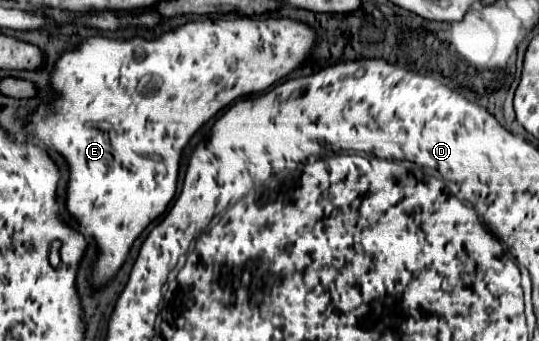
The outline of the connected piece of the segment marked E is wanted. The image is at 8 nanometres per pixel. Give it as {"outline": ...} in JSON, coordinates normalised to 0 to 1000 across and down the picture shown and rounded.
{"outline":[[[438,53],[438,59],[364,59],[364,65],[349,65],[319,94],[301,100],[297,111],[286,117],[267,117],[260,106],[241,111],[241,117],[204,117],[204,111],[163,111],[156,129],[148,129],[141,147],[119,152],[111,164],[111,176],[104,182],[104,199],[96,211],[96,258],[104,270],[111,270],[111,287],[89,311],[71,317],[59,334],[56,352],[56,399],[67,405],[74,422],[82,422],[93,440],[111,446],[130,487],[130,528],[126,528],[126,587],[122,587],[122,610],[134,628],[134,639],[152,663],[160,692],[174,692],[182,721],[186,721],[186,757],[171,786],[171,839],[186,845],[189,833],[197,833],[200,821],[208,821],[215,809],[215,798],[223,792],[223,780],[230,774],[237,733],[245,721],[245,710],[256,698],[256,686],[293,633],[308,616],[312,592],[323,581],[327,563],[327,528],[330,528],[330,475],[334,475],[334,452],[341,440],[341,428],[349,422],[349,411],[364,393],[364,381],[390,352],[404,323],[412,323],[416,311],[423,311],[427,299],[434,299],[442,282],[453,276],[468,276],[468,270],[486,270],[494,264],[501,246],[508,246],[512,235],[519,235],[523,223],[531,223],[534,211],[549,205],[571,164],[575,147],[583,135],[586,117],[586,94],[549,59],[538,53]]]}

